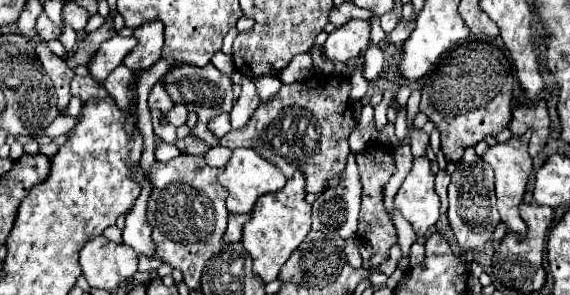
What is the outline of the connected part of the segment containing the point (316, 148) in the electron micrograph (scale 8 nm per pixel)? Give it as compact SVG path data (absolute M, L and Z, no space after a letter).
M337 74L325 76L325 82L323 82L323 78L321 80L315 78L315 80L307 80L307 82L295 82L289 86L281 86L281 92L277 96L273 96L267 104L259 104L259 108L253 112L253 116L245 128L231 130L229 134L225 134L219 140L219 144L229 150L251 148L251 150L259 152L259 156L263 156L267 162L279 166L287 174L287 178L291 178L293 172L299 170L309 180L307 192L323 192L325 182L331 176L343 172L347 156L351 152L347 138L349 138L355 122L353 122L349 90L351 90L349 78L343 80L343 76L337 76Z

